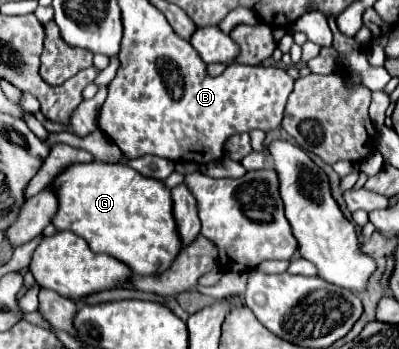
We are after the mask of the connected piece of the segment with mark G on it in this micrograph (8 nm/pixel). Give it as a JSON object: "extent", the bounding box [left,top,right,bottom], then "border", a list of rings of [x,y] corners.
{"extent":[50,163,180,275],"border":[[[74,163],[68,165],[60,175],[50,183],[52,191],[58,197],[58,211],[52,217],[56,231],[72,231],[82,237],[90,249],[96,253],[108,253],[122,263],[126,263],[136,275],[156,275],[170,267],[174,257],[180,251],[180,239],[176,237],[176,227],[172,221],[172,199],[170,191],[162,181],[142,177],[126,163]]]}

